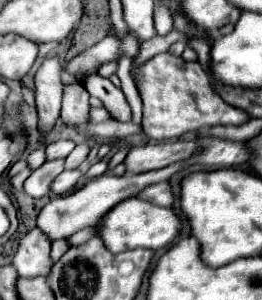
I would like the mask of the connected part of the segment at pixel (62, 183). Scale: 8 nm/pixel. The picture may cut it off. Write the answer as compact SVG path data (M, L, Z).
M74 169L74 171L62 171L62 173L54 179L54 183L52 183L52 193L54 193L54 195L60 195L60 193L72 191L72 189L76 187L76 183L80 181L80 177L82 177L82 173L80 173L78 169Z

